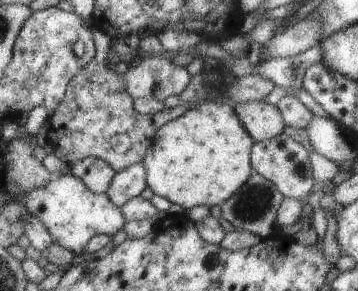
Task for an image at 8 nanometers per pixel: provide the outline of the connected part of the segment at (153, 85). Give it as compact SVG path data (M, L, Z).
M160 53L151 57L142 54L135 59L121 74L125 92L132 99L164 101L171 95L179 95L192 77L185 66L173 64Z

